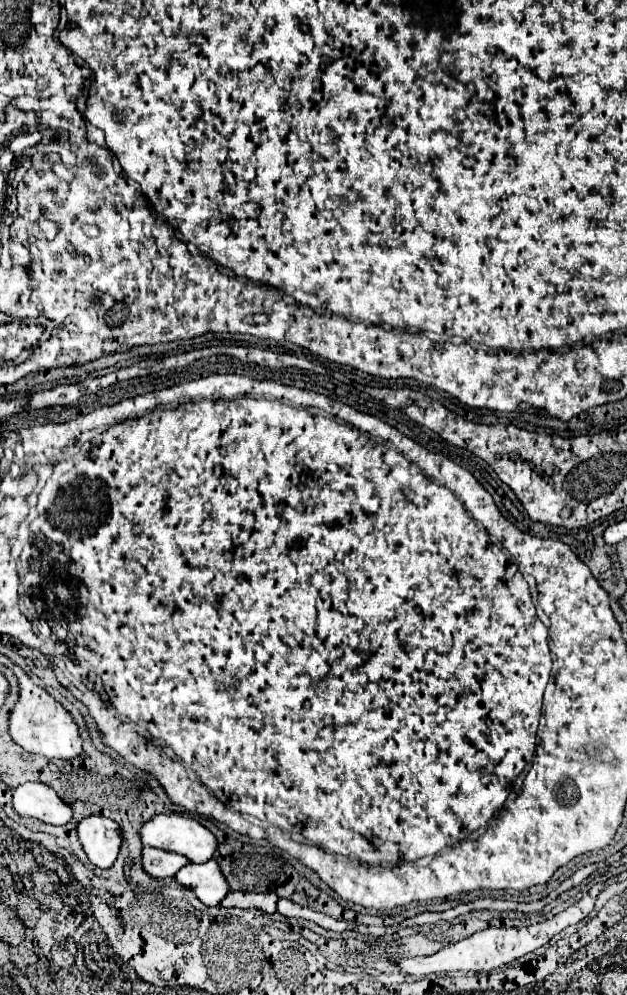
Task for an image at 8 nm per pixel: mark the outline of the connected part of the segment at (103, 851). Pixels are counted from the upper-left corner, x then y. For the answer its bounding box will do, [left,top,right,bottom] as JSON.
[76,815,120,869]

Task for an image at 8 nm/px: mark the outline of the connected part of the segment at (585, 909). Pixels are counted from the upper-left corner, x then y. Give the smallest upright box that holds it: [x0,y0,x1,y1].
[398,885,602,977]

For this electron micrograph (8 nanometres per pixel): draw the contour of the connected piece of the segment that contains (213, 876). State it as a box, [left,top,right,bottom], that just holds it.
[174,859,228,907]

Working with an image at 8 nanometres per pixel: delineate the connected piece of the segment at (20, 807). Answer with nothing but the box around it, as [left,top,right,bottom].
[12,783,72,825]

